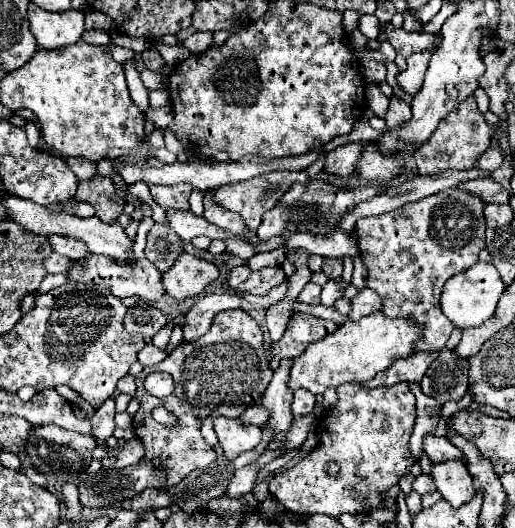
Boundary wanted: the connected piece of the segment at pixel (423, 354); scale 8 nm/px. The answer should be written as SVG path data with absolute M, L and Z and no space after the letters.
M419 351L417 355L411 355L407 359L397 359L391 363L389 369L381 371L379 375L375 375L373 379L369 379L361 385L373 389L373 387L391 387L391 385L397 385L401 381L421 383L425 371L437 359L437 355L439 355L439 351Z

